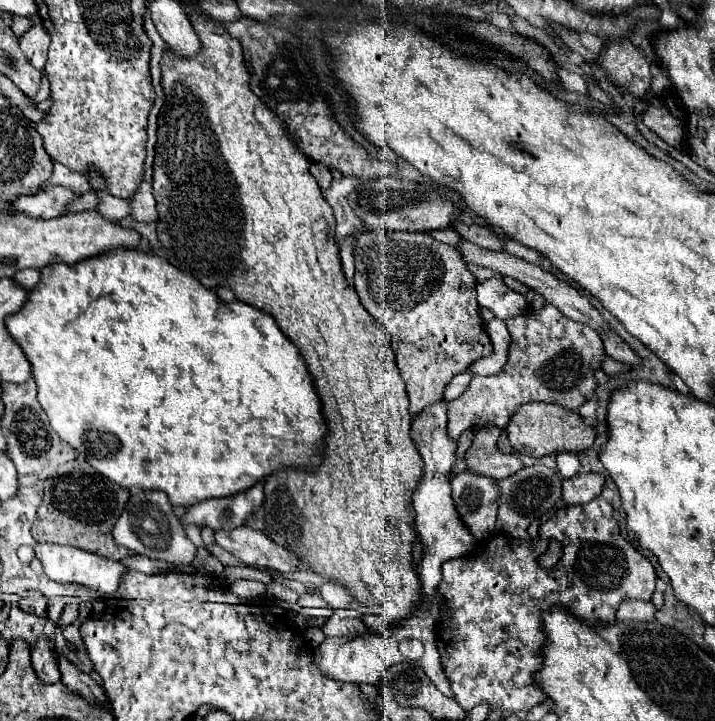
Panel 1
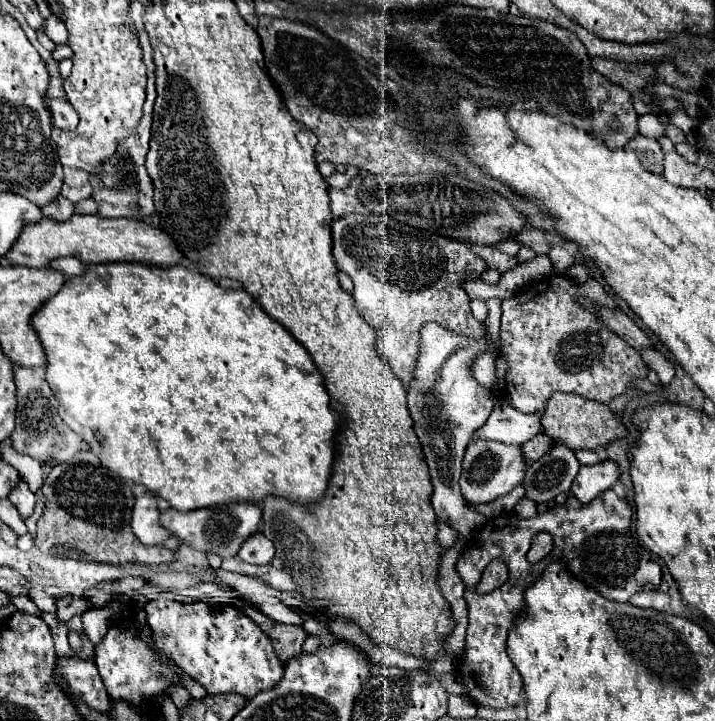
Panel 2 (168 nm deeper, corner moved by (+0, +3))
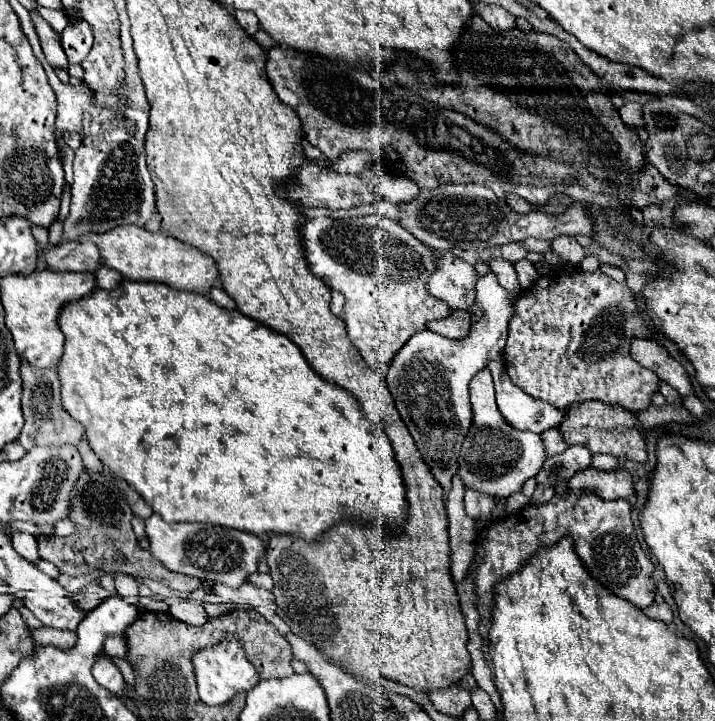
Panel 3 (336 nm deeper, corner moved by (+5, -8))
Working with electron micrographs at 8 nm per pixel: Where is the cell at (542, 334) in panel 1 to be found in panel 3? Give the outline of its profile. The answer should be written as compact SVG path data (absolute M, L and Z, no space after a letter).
M559 270L559 274L553 272L539 278L531 288L521 294L517 304L513 306L503 362L515 386L519 386L531 398L549 402L559 410L569 408L569 404L599 400L605 404L623 406L631 412L639 412L651 404L651 394L657 392L659 378L655 372L631 360L631 338L649 338L649 332L643 318L637 314L637 302L627 284L617 284L601 270Z

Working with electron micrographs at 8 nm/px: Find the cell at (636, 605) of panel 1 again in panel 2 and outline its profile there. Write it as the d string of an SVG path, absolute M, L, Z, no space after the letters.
M646 591L646 593L636 593L630 599L632 605L636 607L646 607L646 609L656 609L656 611L664 611L670 605L670 597L662 591Z

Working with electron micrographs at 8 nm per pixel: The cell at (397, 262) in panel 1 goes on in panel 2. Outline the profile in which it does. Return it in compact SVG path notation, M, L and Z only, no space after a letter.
M348 213L332 221L332 255L336 259L338 271L350 275L354 281L354 305L362 319L366 319L376 329L378 353L392 367L394 375L402 379L404 387L408 387L412 381L412 367L416 365L418 357L418 331L426 321L442 323L446 329L464 333L468 337L482 333L484 325L472 317L470 299L460 283L464 277L478 277L482 269L486 269L486 263L466 243L452 241L418 227L414 229L412 225L398 223L386 215Z

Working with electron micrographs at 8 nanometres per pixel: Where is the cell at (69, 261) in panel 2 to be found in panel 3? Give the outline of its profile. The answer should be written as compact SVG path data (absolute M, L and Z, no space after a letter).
M105 266L97 268L97 270L93 272L93 276L95 276L97 288L103 288L103 290L113 290L113 288L119 286L119 282L121 282L121 274L115 272L115 270L109 270L109 268L105 268Z

